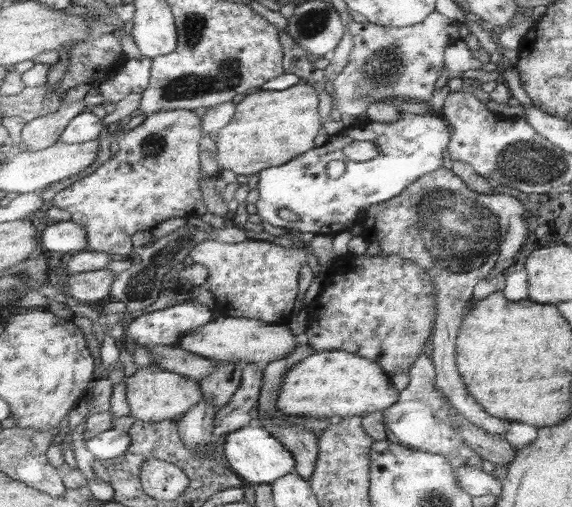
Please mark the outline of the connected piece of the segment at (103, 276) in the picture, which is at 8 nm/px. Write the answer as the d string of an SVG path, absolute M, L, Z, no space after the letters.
M106 269L71 275L68 277L69 286L63 292L86 304L99 302L107 296L110 297L111 287L116 278L117 274Z

